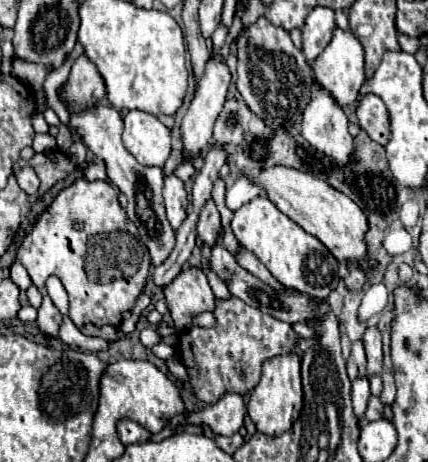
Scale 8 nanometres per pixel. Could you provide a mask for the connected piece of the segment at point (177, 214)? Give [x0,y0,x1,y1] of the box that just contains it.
[164,174,188,230]

